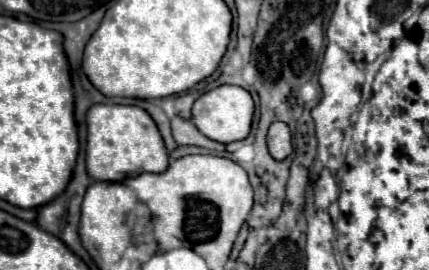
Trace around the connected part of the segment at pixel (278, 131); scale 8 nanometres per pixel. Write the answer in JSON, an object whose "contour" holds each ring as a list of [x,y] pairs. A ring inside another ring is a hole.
{"contour":[[[272,122],[268,130],[268,150],[276,160],[284,160],[292,152],[292,136],[284,122]]]}

